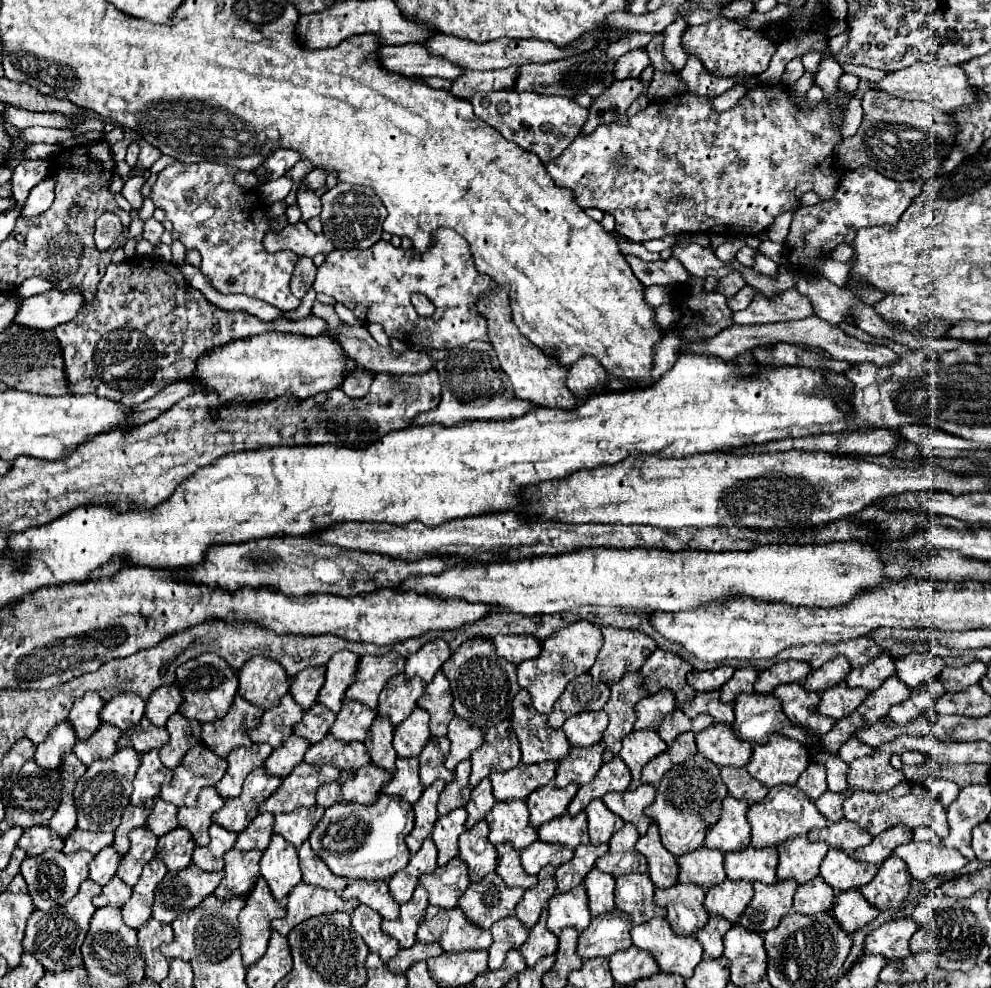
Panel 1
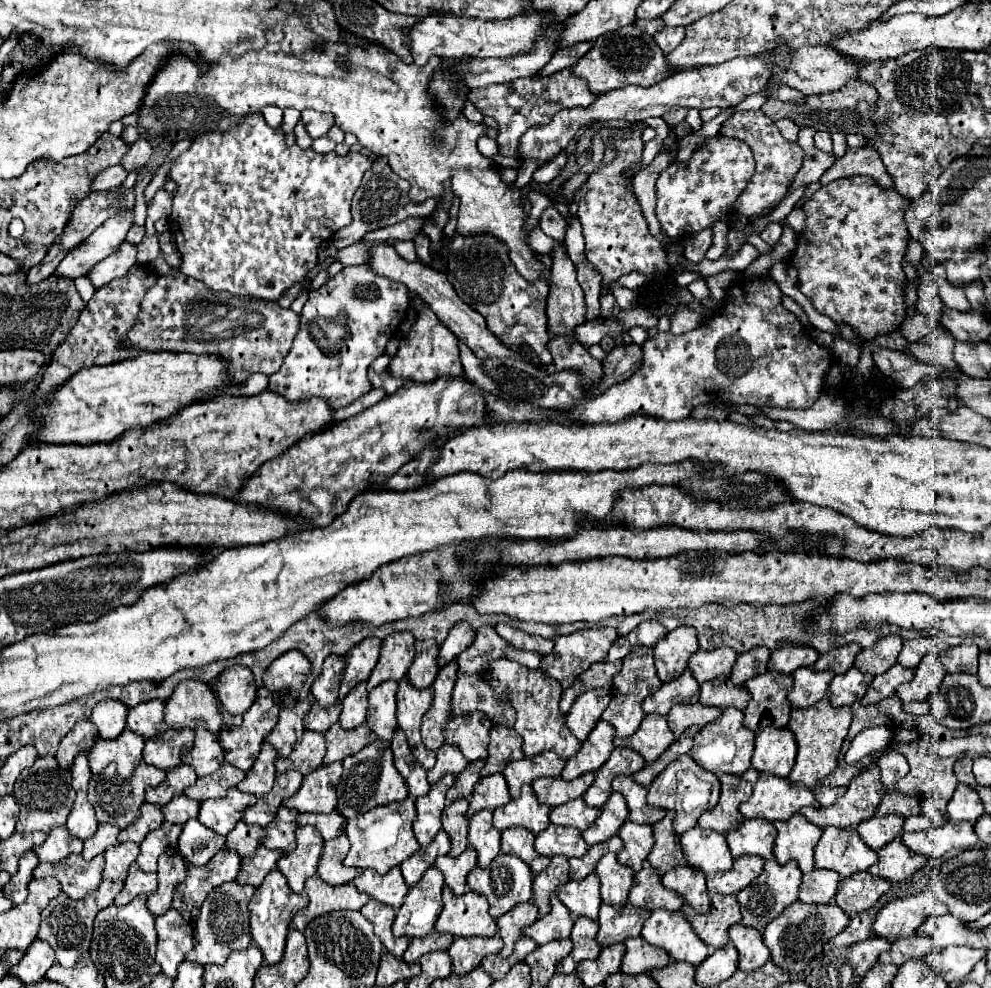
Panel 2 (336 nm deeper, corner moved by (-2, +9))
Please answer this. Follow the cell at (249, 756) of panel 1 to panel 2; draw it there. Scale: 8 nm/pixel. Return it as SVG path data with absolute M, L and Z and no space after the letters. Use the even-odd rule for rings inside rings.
M264 742L256 762L252 764L252 768L246 772L246 778L236 788L242 792L250 792L258 798L268 794L272 790L272 784L274 784L274 774L276 774L274 760L276 758L278 758L276 750L268 742Z

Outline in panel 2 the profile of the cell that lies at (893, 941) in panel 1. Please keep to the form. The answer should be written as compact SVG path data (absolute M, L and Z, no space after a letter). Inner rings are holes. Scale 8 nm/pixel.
M924 894L892 900L878 912L878 918L874 922L874 934L886 938L888 942L910 936L916 932L926 914L928 912L924 906Z

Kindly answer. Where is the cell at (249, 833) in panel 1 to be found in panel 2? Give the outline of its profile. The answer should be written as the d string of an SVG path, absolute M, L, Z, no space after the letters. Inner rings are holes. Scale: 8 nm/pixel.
M278 808L278 816L264 828L266 836L262 838L262 846L270 850L282 850L290 852L294 850L294 830L296 830L296 810L290 808Z

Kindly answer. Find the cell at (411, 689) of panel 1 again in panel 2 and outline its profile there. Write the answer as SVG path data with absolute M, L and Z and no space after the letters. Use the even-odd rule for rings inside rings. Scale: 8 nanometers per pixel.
M416 640L416 656L406 674L406 680L414 688L422 690L434 682L438 672L436 656L438 656L438 644L434 640Z

